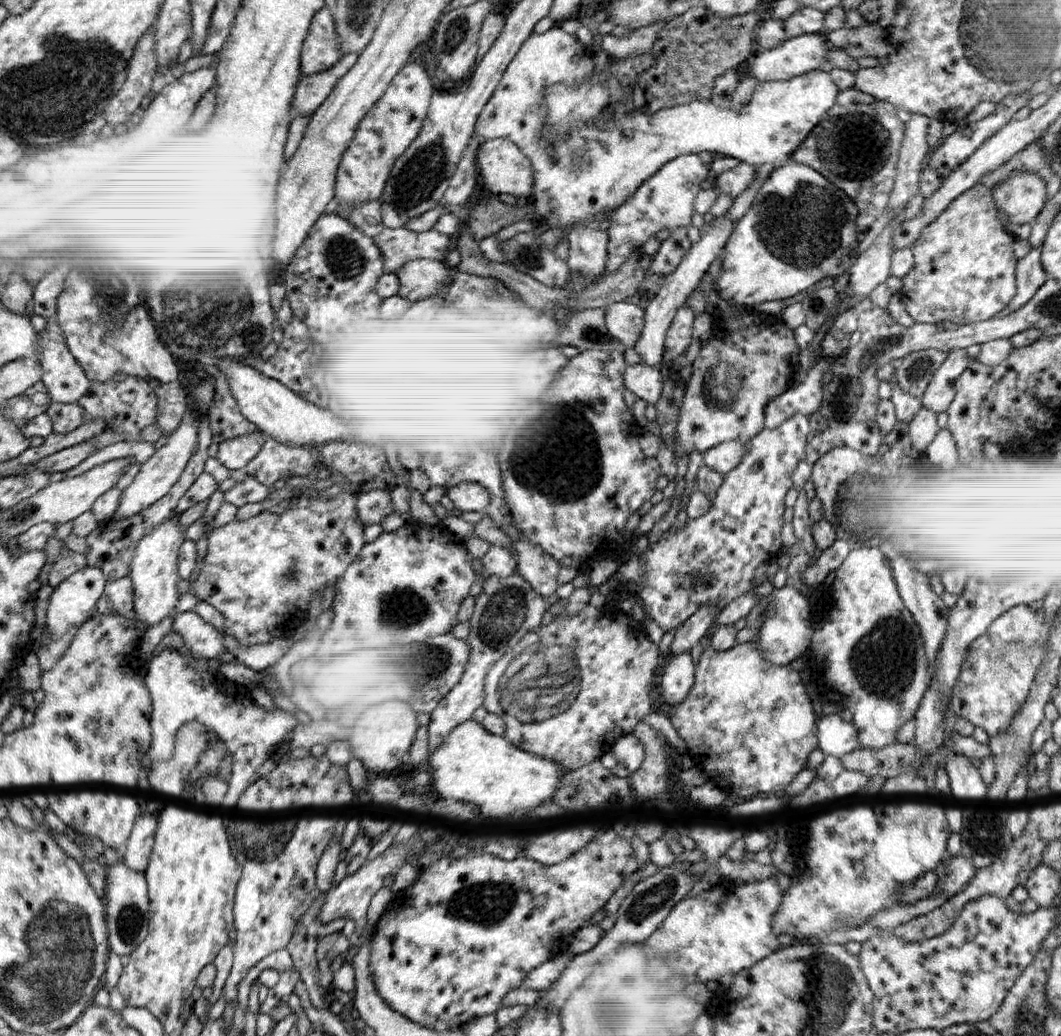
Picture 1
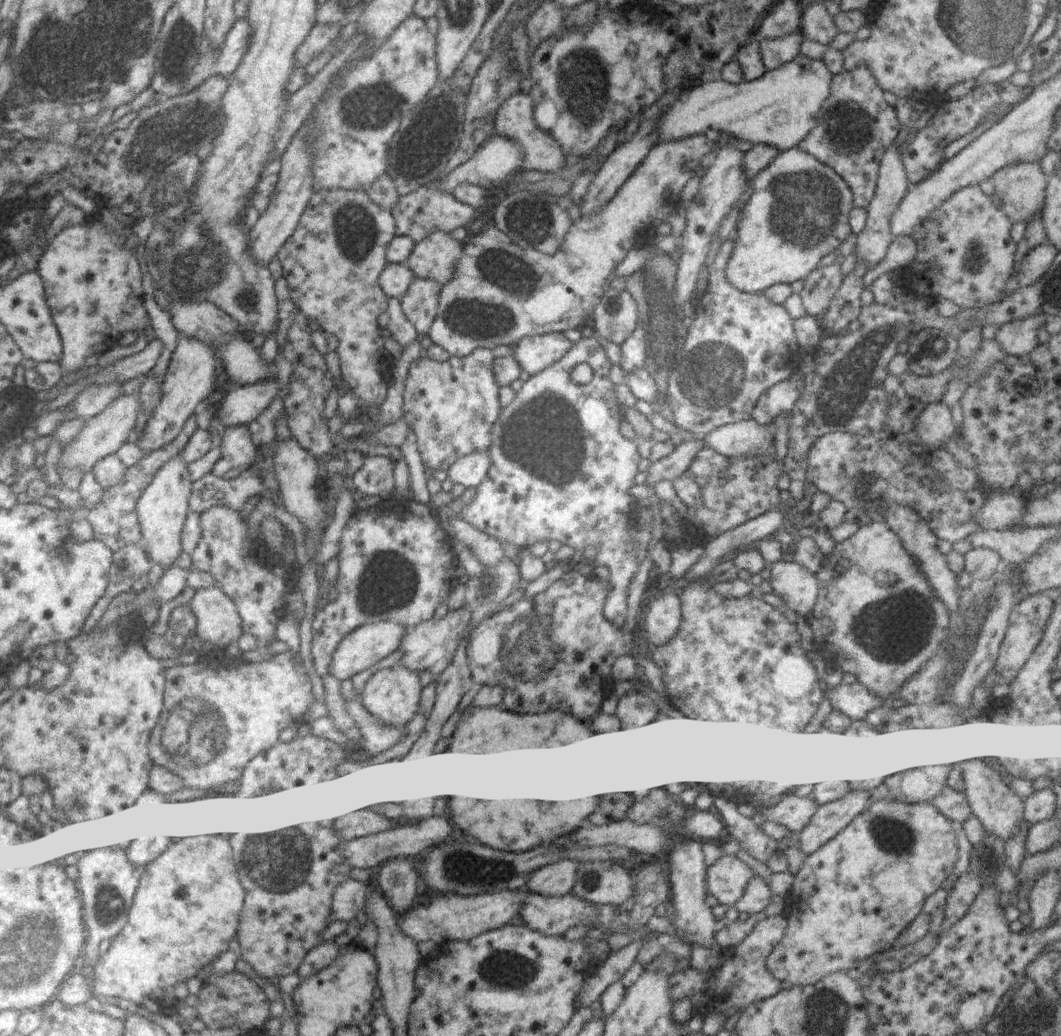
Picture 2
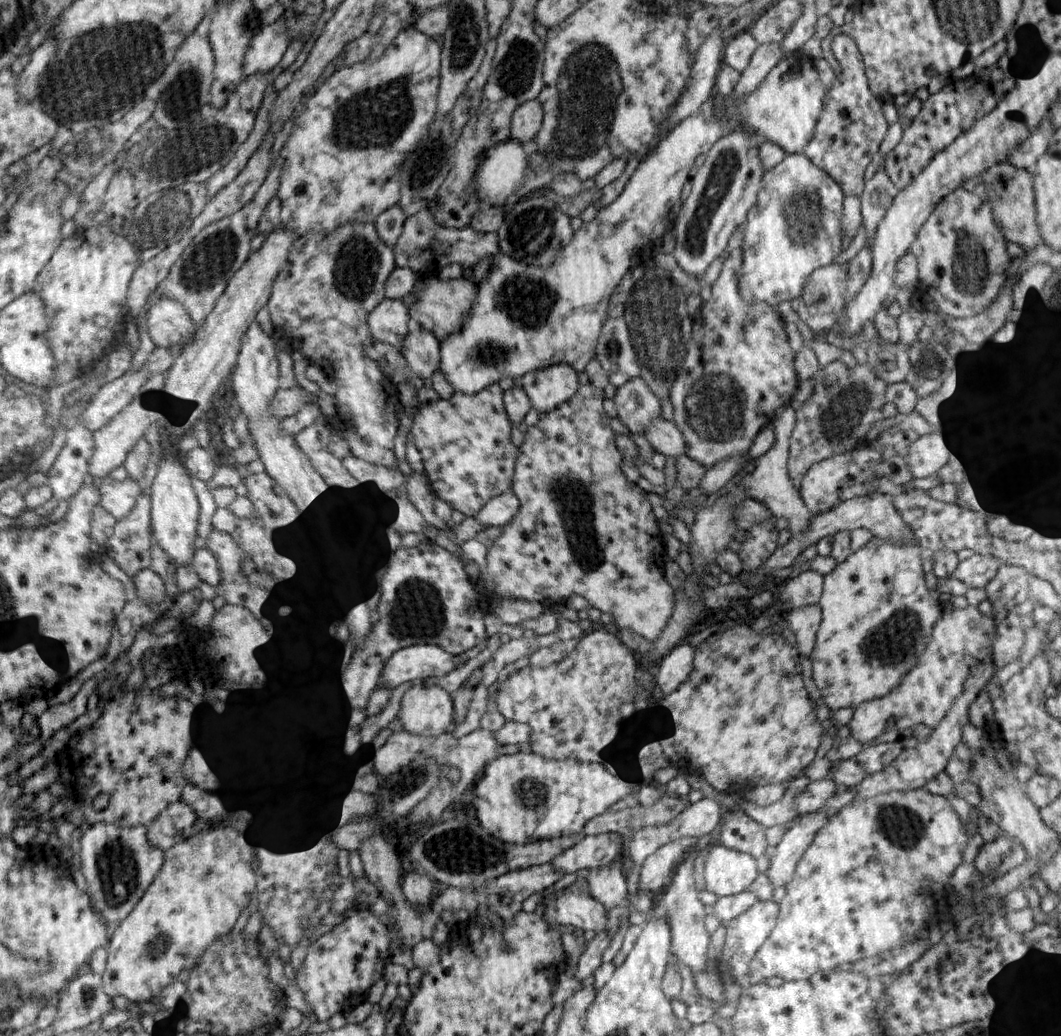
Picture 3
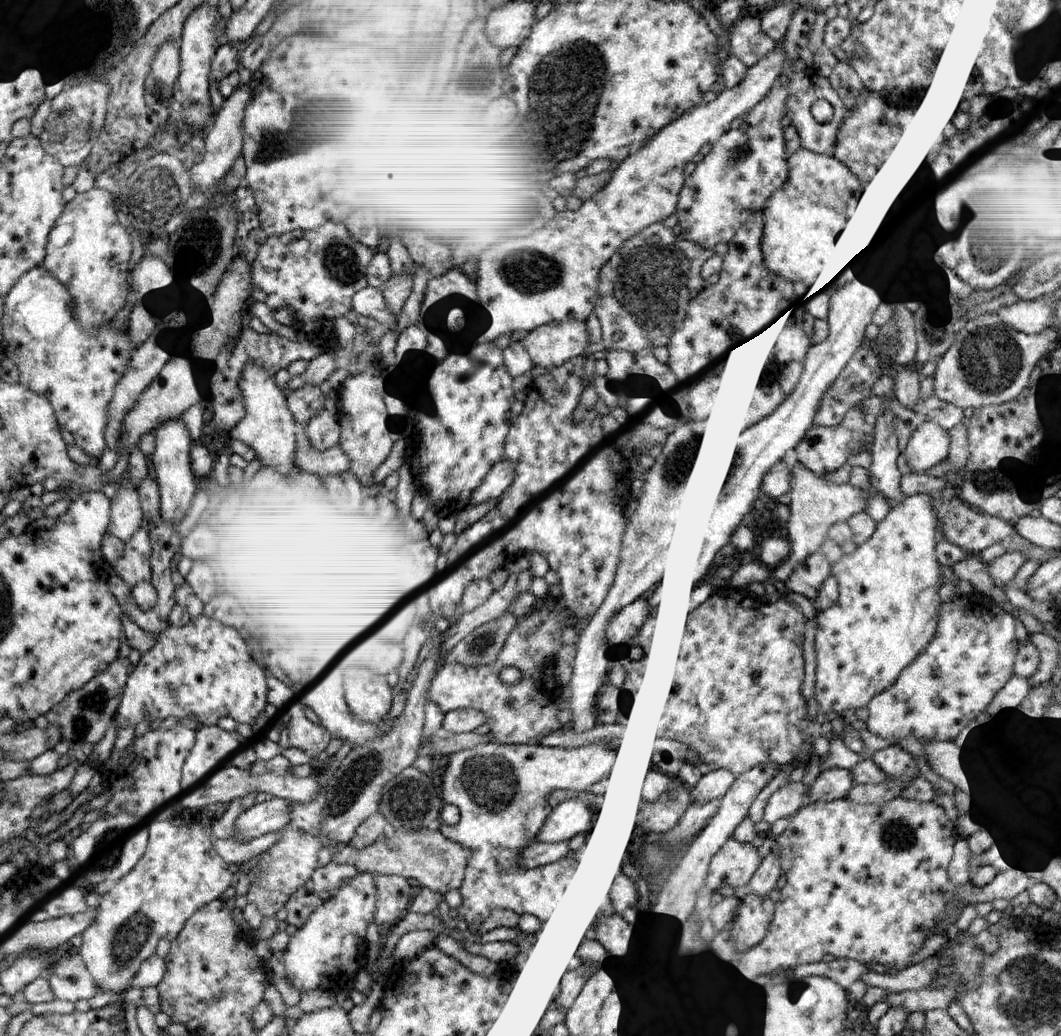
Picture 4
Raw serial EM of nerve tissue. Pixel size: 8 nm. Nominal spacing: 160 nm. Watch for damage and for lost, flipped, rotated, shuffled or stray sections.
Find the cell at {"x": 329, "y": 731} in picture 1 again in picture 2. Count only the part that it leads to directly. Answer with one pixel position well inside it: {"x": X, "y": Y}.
{"x": 376, "y": 738}

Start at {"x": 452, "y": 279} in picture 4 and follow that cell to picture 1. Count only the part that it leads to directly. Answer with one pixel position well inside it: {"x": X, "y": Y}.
{"x": 422, "y": 279}

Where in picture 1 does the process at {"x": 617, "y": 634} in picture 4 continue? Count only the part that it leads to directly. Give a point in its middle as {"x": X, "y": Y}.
{"x": 678, "y": 680}

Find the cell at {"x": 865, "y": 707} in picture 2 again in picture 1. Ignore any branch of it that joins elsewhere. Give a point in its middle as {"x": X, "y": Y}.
{"x": 834, "y": 738}

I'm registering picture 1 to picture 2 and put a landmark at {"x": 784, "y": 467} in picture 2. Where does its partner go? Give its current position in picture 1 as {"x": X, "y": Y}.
{"x": 788, "y": 485}

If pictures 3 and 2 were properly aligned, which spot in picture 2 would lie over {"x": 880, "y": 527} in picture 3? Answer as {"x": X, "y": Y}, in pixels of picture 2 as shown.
{"x": 881, "y": 503}

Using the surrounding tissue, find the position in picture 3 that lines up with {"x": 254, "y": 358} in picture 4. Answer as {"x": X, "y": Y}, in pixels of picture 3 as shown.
{"x": 257, "y": 371}

